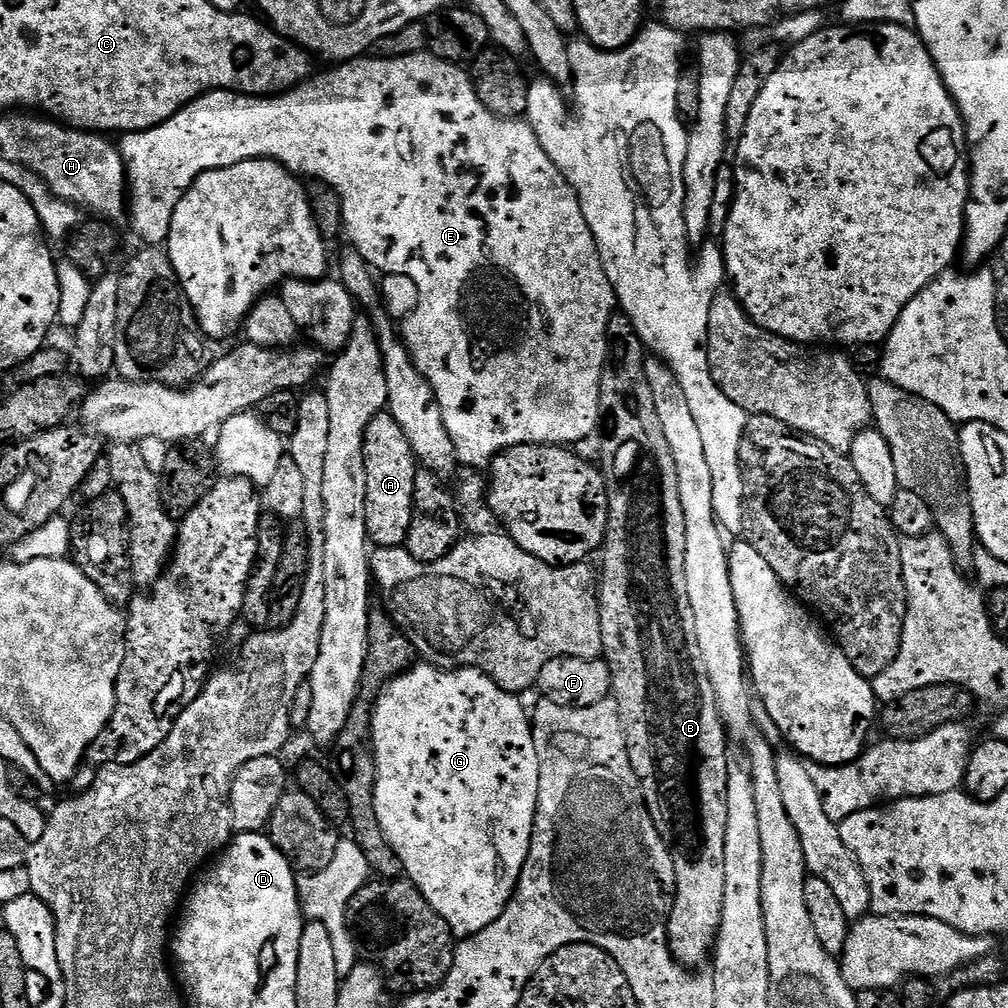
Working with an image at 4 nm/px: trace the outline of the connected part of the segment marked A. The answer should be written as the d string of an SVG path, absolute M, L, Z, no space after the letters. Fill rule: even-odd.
M379 412L364 439L366 462L366 530L369 541L376 548L399 548L410 534L410 520L414 514L414 478L418 461L402 426L394 422L392 413Z

